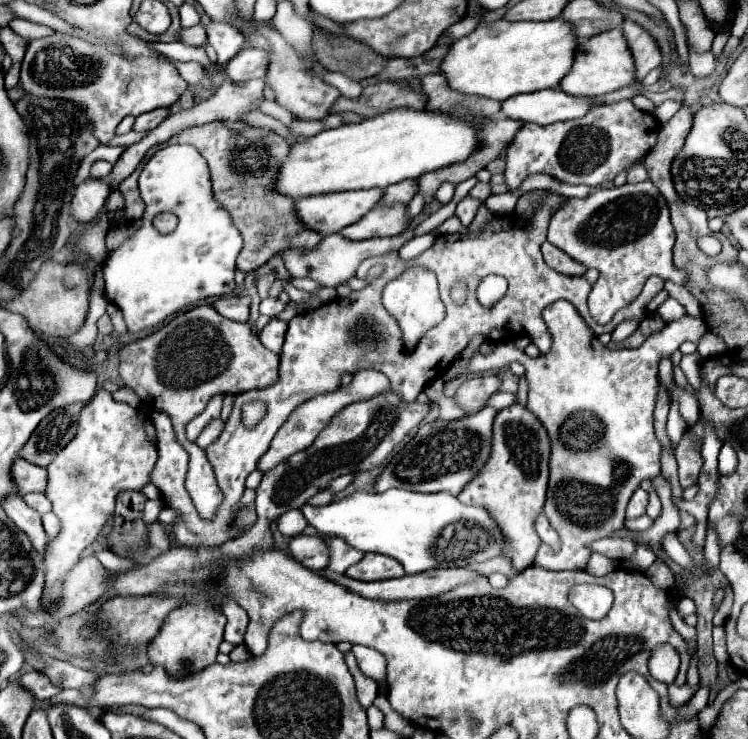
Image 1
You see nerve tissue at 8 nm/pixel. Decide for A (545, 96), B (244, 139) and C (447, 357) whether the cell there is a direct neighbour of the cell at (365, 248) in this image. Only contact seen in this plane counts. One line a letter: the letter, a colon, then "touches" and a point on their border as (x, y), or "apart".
A: apart
B: touches (303, 248)
C: touches (374, 256)

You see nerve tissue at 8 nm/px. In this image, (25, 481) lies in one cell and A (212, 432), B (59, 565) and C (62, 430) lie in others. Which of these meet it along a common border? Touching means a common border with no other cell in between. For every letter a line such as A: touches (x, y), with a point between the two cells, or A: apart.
A: apart
B: touches (47, 479)
C: touches (32, 462)

